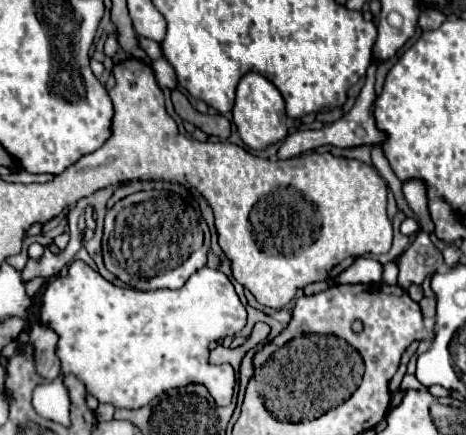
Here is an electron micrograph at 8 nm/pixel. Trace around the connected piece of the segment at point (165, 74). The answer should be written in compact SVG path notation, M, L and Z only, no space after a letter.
M161 57L153 63L153 73L155 73L157 83L161 87L173 87L175 85L175 71L165 58Z

